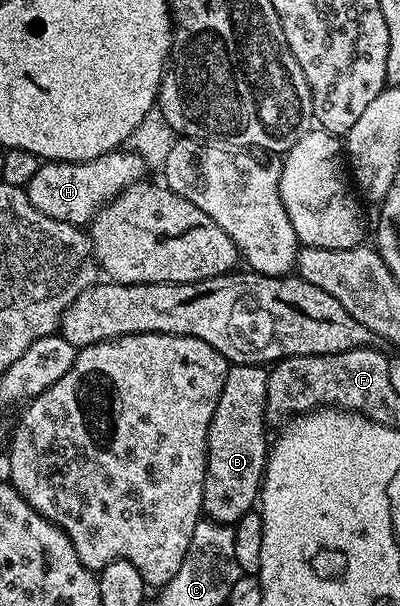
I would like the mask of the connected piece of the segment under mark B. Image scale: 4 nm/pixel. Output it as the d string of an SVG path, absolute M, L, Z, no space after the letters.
M229 364L226 383L222 383L222 395L218 395L218 407L214 407L214 419L210 419L208 432L202 513L209 521L233 526L242 515L253 512L257 504L270 448L270 437L264 434L268 425L267 386L268 369L265 366Z

